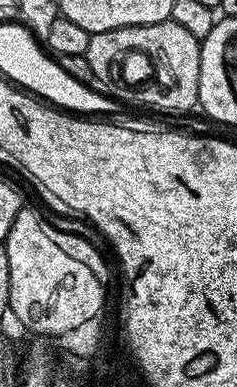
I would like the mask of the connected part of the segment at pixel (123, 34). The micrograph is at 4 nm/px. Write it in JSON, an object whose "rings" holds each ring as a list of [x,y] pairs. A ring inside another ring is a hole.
{"rings":[[[169,19],[160,23],[147,25],[129,25],[123,29],[91,33],[88,51],[85,53],[84,64],[94,72],[99,86],[111,85],[114,88],[112,97],[127,105],[143,105],[146,109],[175,109],[178,113],[186,113],[198,104],[197,87],[200,84],[200,59],[202,42],[192,35],[180,23]],[[146,61],[154,72],[154,81],[142,81],[146,77]]]}

